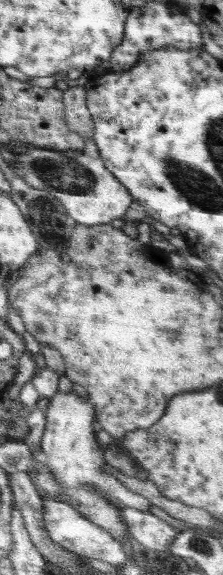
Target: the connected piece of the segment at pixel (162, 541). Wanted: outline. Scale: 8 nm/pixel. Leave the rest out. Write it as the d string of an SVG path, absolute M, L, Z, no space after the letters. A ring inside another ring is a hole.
M119 505L122 509L122 521L126 525L128 535L132 536L140 545L152 551L169 551L167 548L173 543L178 531L162 521L152 512L140 511L132 507Z

